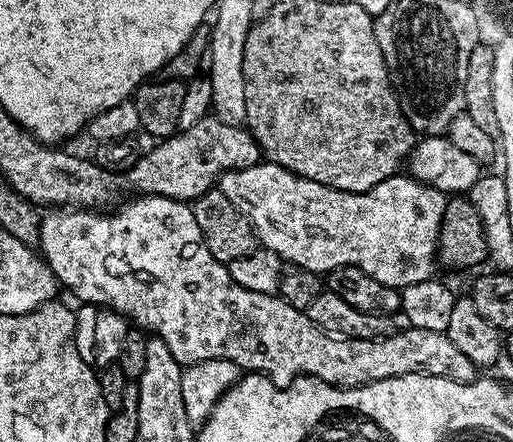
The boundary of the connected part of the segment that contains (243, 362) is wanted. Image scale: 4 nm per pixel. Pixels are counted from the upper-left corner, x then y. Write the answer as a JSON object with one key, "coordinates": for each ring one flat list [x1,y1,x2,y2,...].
{"coordinates":[[138,196,133,200,135,202,128,203,123,210,113,212,54,208,43,213,38,228,40,253,59,283,65,289,67,286,79,298,79,303,99,308,107,306,129,320,143,322,138,324,164,340,168,352,172,352,183,366,209,358,223,358,232,360,243,371,264,374,267,378,278,380,281,374,309,376,343,388,367,386,376,380,405,374,427,374,457,382,473,382,479,377,479,367,474,366,464,352,459,352,446,333,410,326,387,338,372,340,327,334,310,319,307,311,292,308,292,304,278,294,248,292,248,288,240,288,240,284,232,280,229,265,212,256,200,232,200,224,196,224,193,209,187,203,153,196]]}

